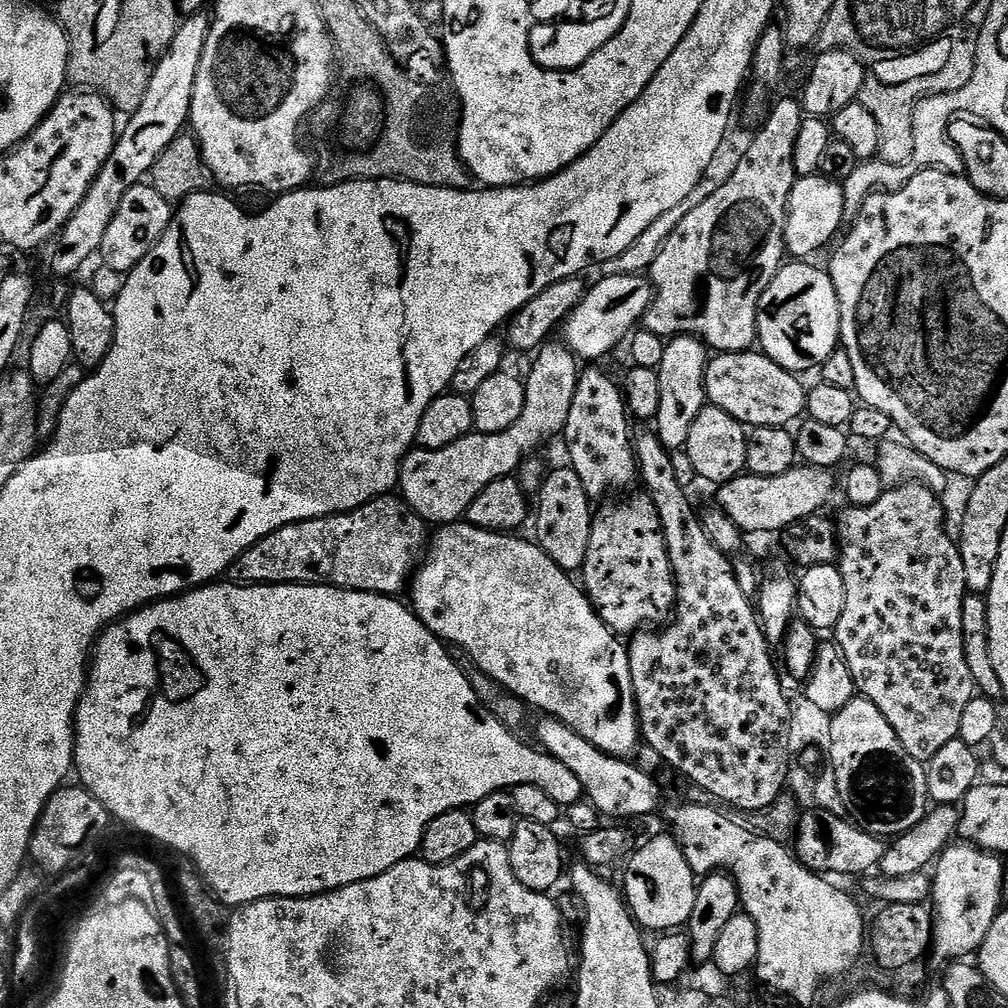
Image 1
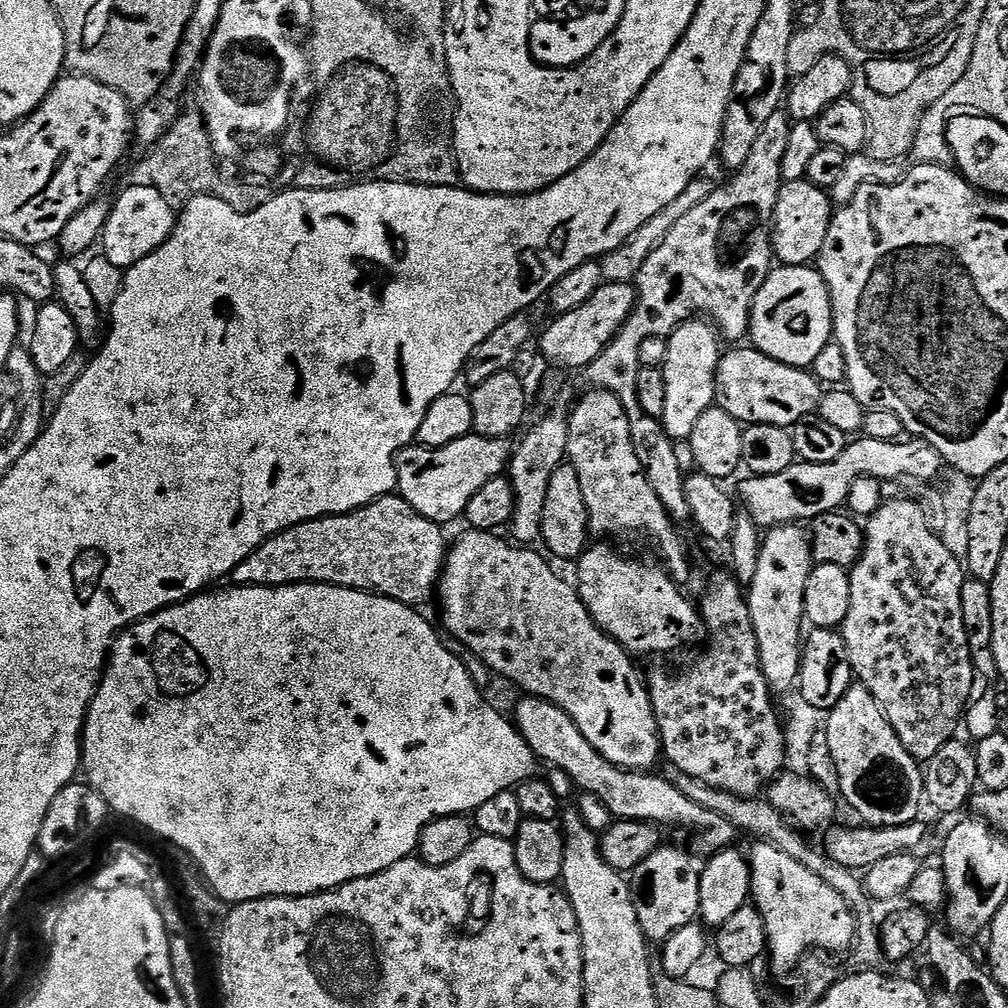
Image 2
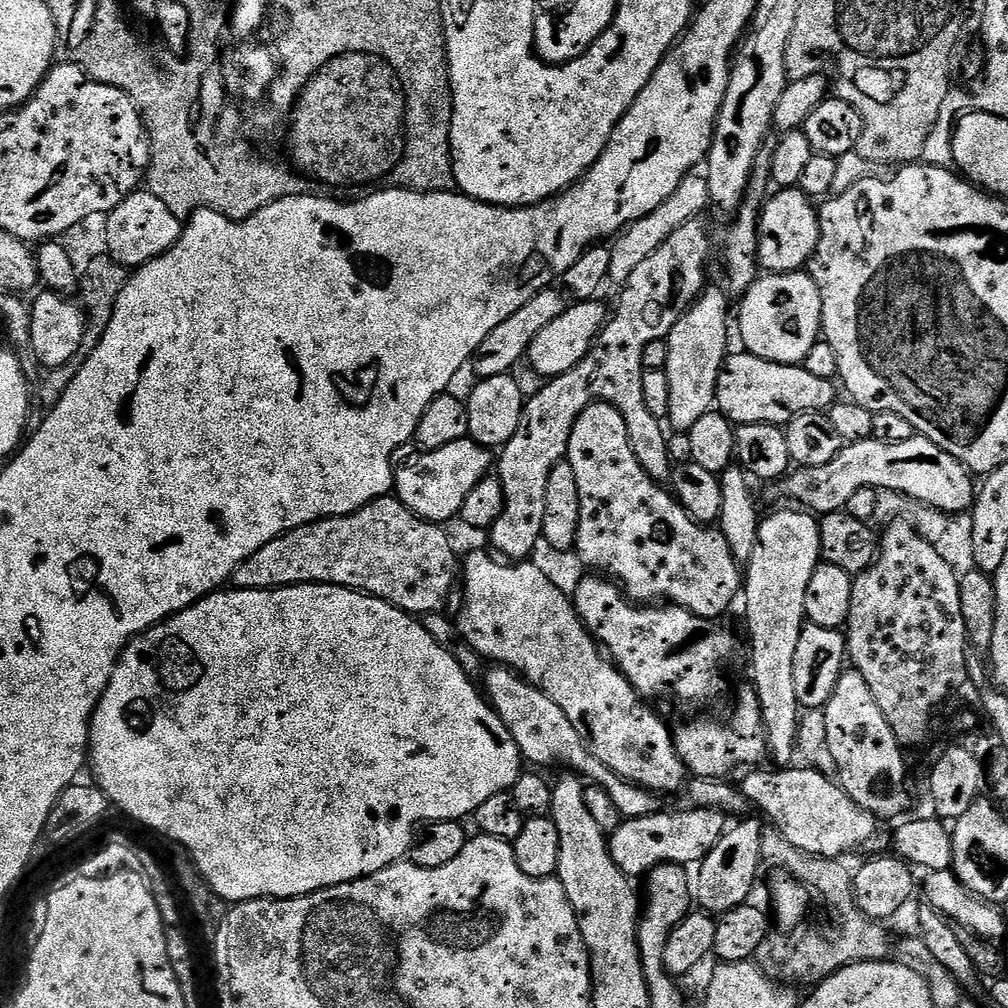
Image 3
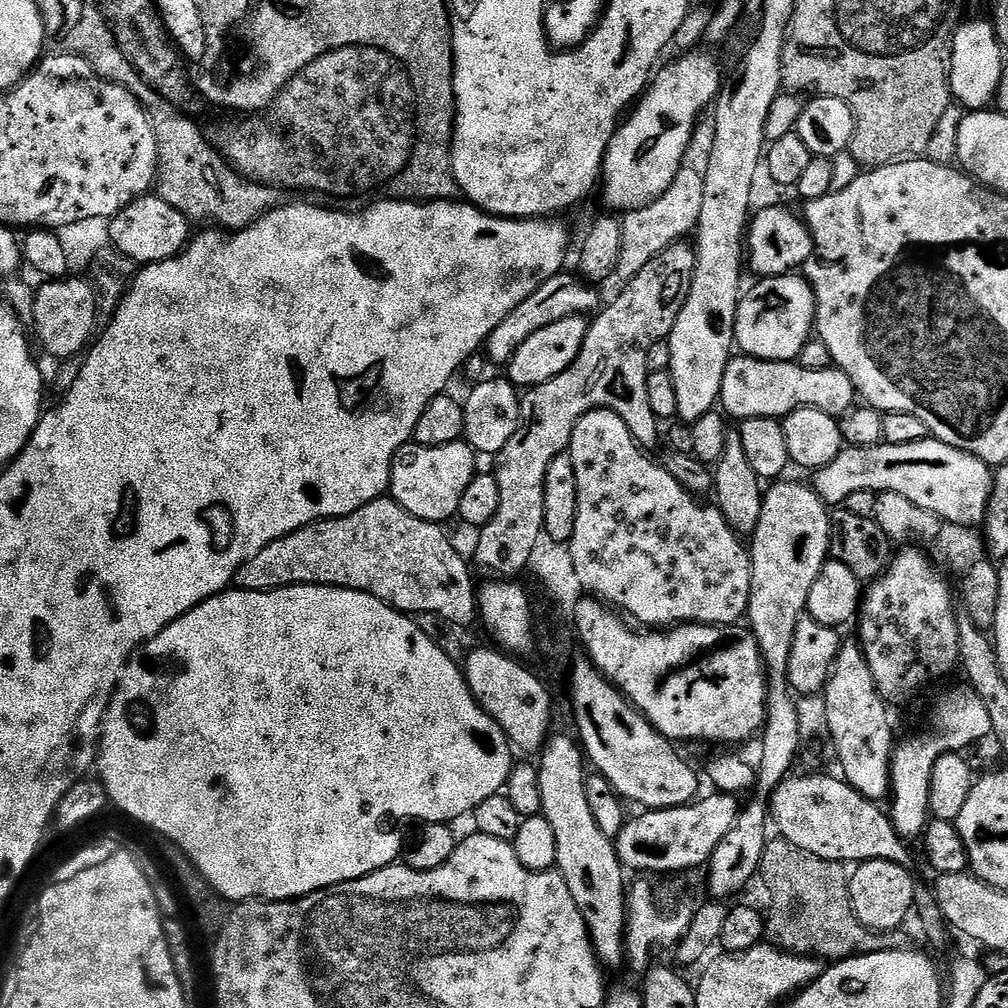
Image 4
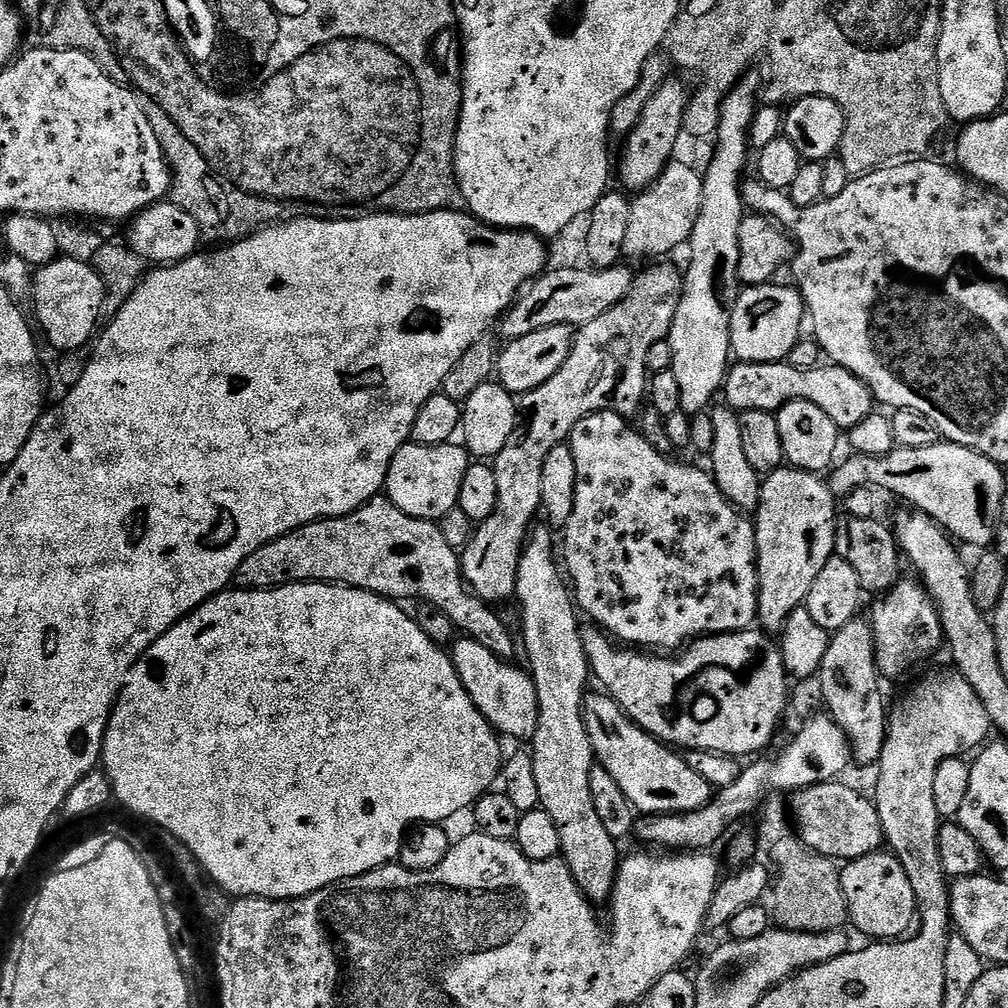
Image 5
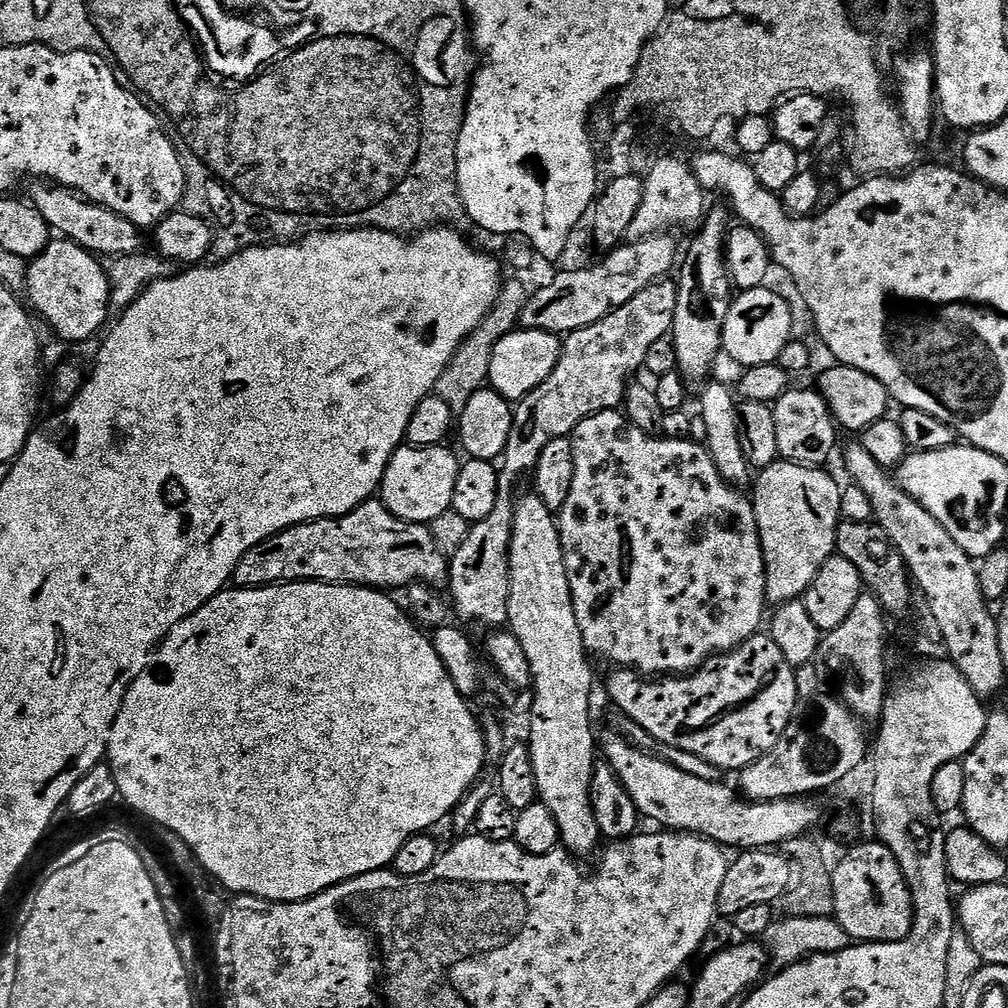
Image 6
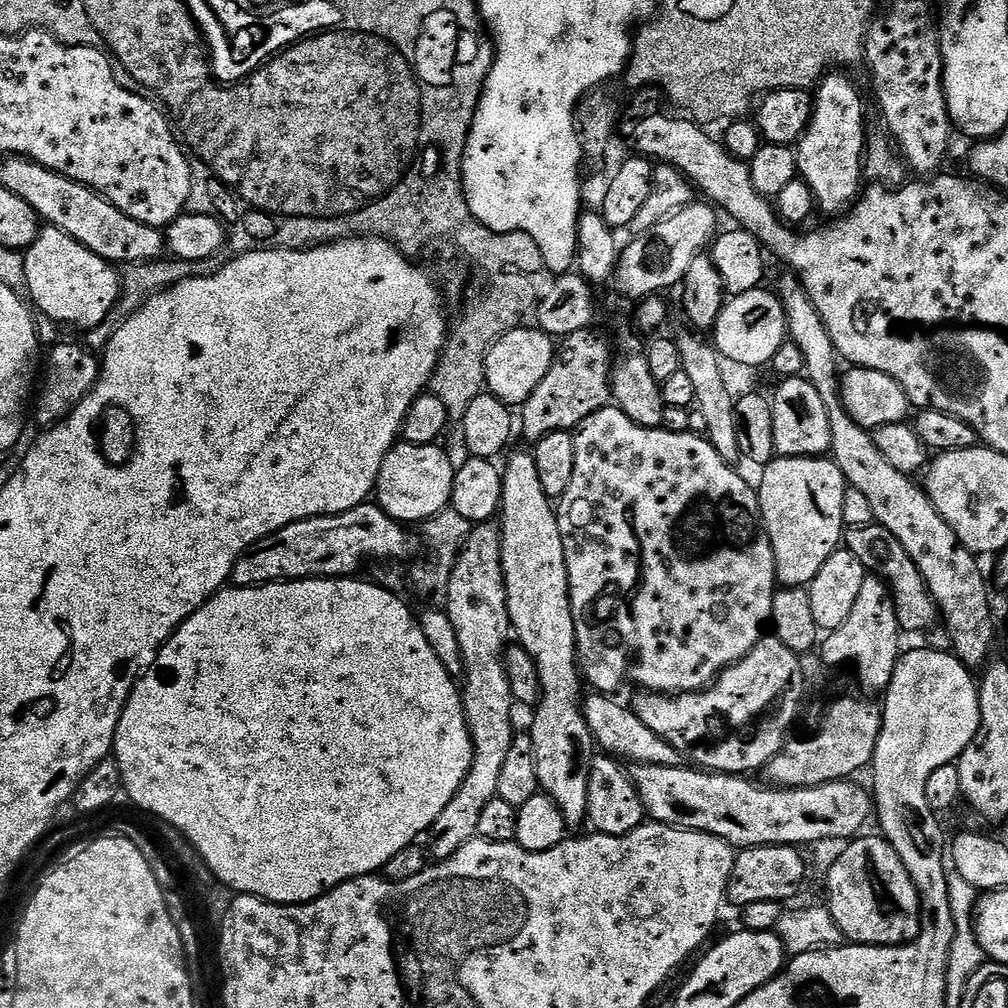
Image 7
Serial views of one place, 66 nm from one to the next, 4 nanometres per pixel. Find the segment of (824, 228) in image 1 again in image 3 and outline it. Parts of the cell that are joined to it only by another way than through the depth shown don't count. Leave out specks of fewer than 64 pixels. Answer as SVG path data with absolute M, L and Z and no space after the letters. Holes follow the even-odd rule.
M799 186L782 188L775 194L777 196L772 201L769 199L763 205L758 221L758 264L768 274L799 272L816 253L820 241L820 213L813 197L807 196Z

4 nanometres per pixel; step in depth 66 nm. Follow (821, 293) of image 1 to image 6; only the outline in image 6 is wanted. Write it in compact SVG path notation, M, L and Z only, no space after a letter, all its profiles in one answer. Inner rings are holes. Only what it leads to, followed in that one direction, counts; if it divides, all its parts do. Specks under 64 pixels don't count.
M768 286L752 288L748 292L740 292L739 295L729 303L728 313L724 319L724 342L722 348L726 356L728 352L729 358L732 359L734 363L741 364L741 369L747 370L754 366L777 363L782 354L782 350L788 345L788 341L793 339L793 336L792 308L778 293L771 292Z

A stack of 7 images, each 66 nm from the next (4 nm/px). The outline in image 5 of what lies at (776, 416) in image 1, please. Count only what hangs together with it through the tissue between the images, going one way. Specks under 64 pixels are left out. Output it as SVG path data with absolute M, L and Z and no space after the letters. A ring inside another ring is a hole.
M736 362L728 369L728 374L724 378L722 396L725 396L727 407L736 409L737 413L749 412L750 410L762 410L763 412L779 412L780 407L795 400L805 400L814 402L818 410L825 414L830 414L830 418L836 423L836 427L841 430L853 428L862 422L874 410L874 397L872 391L854 375L850 370L839 368L831 362L825 363L819 368L795 368L787 362L779 364L745 364Z

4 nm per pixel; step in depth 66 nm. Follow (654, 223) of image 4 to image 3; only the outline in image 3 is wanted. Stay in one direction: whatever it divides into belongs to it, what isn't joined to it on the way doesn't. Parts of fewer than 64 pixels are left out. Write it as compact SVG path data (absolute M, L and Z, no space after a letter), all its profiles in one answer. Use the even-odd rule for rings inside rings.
M689 174L686 179L679 184L678 190L674 192L656 210L638 219L635 223L628 226L622 235L619 235L611 245L610 274L609 281L616 286L623 286L630 275L634 274L635 267L644 262L674 232L690 221L699 217L700 212L709 204L709 184L705 175Z

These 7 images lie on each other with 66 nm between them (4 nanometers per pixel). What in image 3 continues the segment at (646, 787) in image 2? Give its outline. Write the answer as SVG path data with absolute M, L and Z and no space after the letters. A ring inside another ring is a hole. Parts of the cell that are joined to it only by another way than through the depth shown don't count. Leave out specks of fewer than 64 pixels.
M492 666L489 669L484 676L484 684L482 683L486 699L492 705L492 709L502 718L506 730L510 730L521 757L527 763L528 760L532 763L529 765L561 764L564 770L571 770L595 787L606 790L614 806L618 806L623 819L646 818L650 814L661 811L661 797L657 793L649 792L646 788L639 788L638 785L614 774L588 749L587 740L578 734L578 730L574 730L570 718L562 714L558 702L546 698L542 690L535 688L511 668Z

